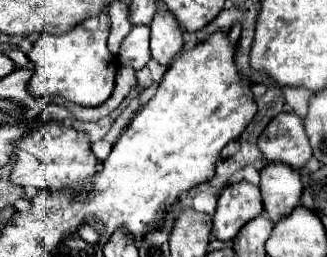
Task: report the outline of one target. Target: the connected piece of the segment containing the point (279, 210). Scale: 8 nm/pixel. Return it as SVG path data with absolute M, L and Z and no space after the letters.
M265 164L261 170L261 196L265 212L273 222L291 214L299 204L303 182L299 170L287 164Z

